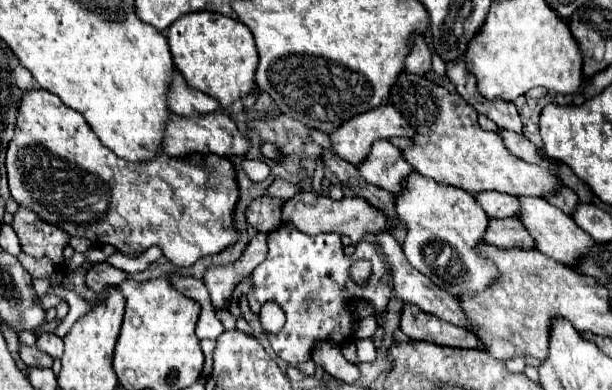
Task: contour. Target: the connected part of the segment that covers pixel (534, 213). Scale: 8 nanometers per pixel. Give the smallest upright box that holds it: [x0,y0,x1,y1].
[519,196,595,266]

